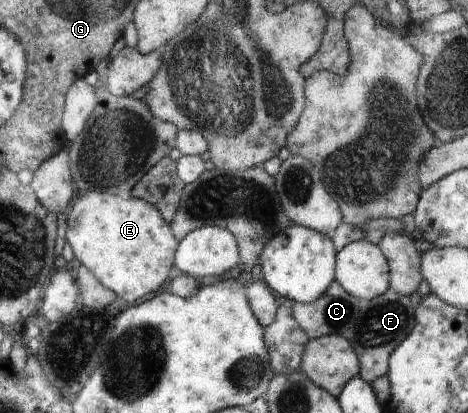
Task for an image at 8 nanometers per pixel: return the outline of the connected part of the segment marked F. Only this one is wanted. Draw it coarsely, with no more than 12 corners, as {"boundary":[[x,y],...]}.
{"boundary":[[389,288],[361,302],[345,337],[361,378],[388,373],[394,348],[413,330],[409,295]]}

